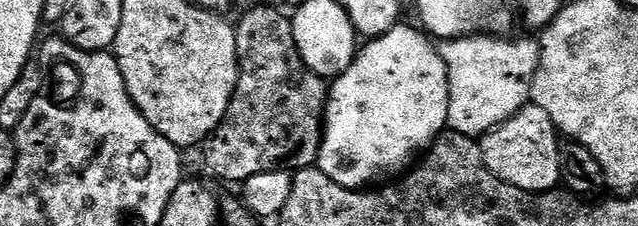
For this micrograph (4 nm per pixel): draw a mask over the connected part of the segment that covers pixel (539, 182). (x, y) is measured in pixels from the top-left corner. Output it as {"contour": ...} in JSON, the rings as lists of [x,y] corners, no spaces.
{"contour":[[[527,104],[512,118],[479,138],[482,159],[498,179],[527,193],[551,193],[561,184],[560,147],[556,125],[542,107]]]}

